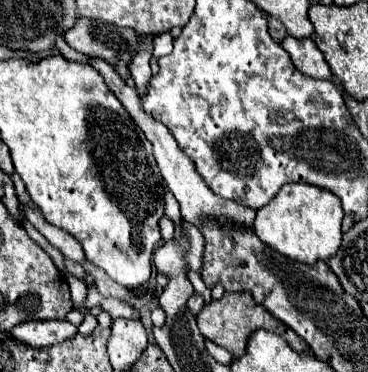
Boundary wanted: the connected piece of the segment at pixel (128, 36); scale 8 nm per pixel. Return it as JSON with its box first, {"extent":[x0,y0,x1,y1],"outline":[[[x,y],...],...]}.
{"extent":[65,16,139,80],"outline":[[[79,16],[75,30],[67,30],[65,42],[81,54],[103,58],[123,80],[127,80],[131,76],[129,62],[139,48],[139,34],[131,28],[117,28]]]}

